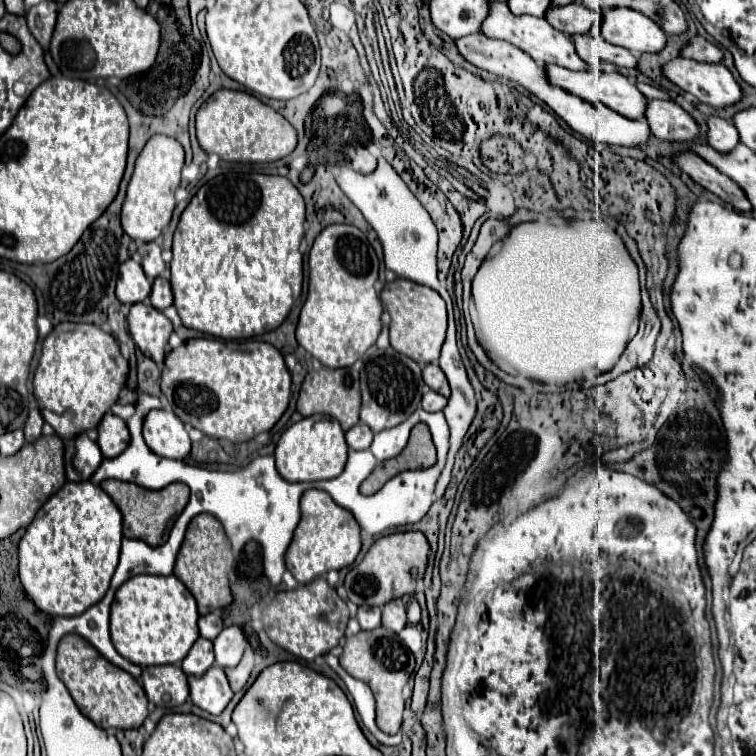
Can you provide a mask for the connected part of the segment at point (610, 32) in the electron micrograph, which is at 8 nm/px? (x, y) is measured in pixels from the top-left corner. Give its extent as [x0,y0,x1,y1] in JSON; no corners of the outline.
[601,8,667,54]

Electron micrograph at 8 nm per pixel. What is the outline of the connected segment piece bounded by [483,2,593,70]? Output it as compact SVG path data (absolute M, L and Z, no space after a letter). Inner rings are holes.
M491 2L491 14L483 22L483 34L487 38L497 38L497 40L507 40L509 44L521 48L527 52L535 62L539 64L557 64L569 70L593 70L587 62L583 62L573 46L573 40L567 38L563 32L555 30L545 18L535 18L535 16L515 16L507 8L507 4L501 2Z

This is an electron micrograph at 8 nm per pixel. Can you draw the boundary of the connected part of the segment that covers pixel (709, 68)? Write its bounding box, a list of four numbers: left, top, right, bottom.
[663,58,743,108]

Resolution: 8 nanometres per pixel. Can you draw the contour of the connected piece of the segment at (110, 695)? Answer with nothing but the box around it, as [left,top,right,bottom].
[57,634,147,728]

